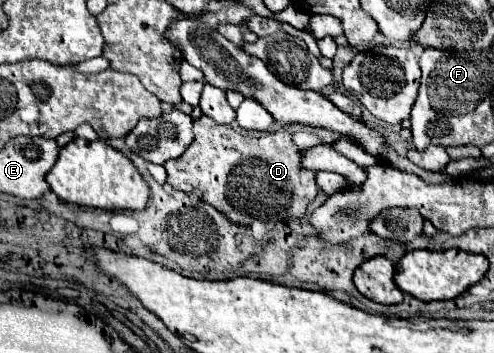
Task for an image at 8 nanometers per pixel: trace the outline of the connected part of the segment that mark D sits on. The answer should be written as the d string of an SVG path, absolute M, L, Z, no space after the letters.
M200 116L198 120L194 120L194 134L196 138L192 146L188 146L188 150L180 158L168 160L164 164L168 174L166 182L176 190L196 194L200 200L212 204L216 210L220 210L236 224L248 226L254 220L276 224L276 222L290 222L292 218L302 218L306 214L308 204L316 198L320 190L320 186L316 184L316 170L304 170L300 166L304 150L292 142L292 132L288 130L278 130L262 136L248 136L232 130L230 126L216 124L208 116Z

